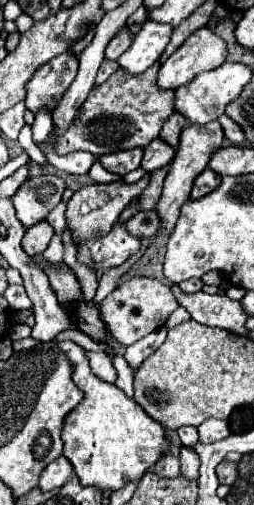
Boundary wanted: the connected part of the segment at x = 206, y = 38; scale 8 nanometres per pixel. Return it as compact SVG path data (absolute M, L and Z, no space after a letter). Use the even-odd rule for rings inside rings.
M207 26L197 28L169 58L161 64L159 86L161 88L179 88L189 84L197 74L213 70L225 62L227 46L213 34Z

